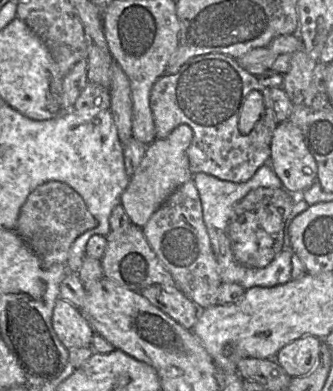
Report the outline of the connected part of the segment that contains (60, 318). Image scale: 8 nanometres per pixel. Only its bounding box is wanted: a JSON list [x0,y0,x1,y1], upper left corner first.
[52,298,94,348]

